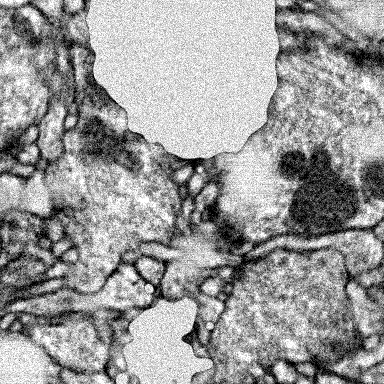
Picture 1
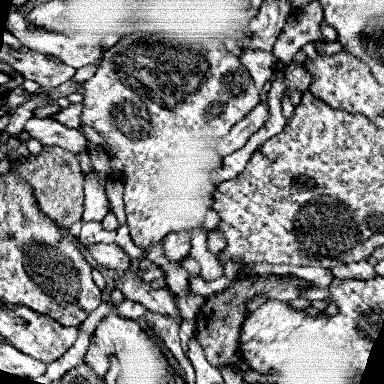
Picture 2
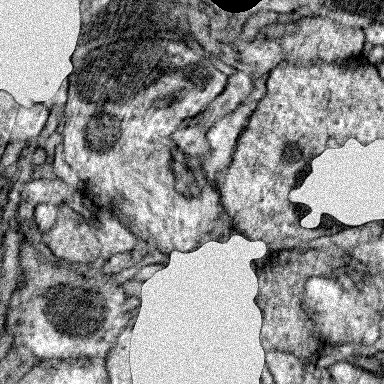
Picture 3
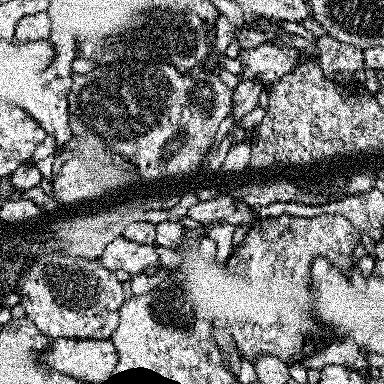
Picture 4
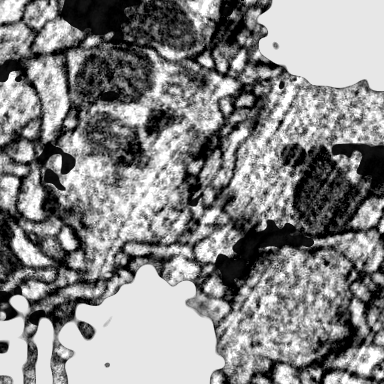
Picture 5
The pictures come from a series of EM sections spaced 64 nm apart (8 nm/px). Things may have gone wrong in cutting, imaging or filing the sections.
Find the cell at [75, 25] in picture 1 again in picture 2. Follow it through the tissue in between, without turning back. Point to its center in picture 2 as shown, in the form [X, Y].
[51, 16]

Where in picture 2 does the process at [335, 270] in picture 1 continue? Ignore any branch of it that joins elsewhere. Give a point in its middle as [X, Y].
[218, 323]

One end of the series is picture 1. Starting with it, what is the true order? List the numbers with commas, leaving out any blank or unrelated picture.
1, 5, 4, 3, 2

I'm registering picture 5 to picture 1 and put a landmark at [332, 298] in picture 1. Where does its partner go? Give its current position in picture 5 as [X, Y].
[337, 297]

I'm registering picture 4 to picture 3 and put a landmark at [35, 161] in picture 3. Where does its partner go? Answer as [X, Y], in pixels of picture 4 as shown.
[28, 181]

